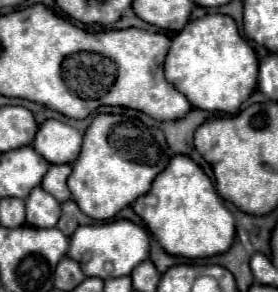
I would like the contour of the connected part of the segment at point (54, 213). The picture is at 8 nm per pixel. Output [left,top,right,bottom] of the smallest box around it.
[25,187,61,227]

